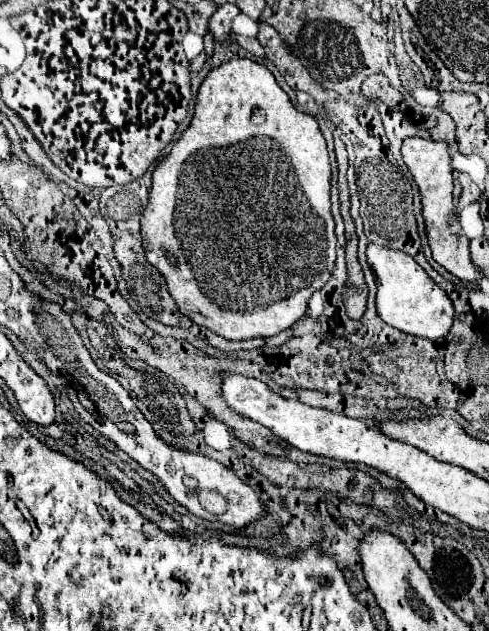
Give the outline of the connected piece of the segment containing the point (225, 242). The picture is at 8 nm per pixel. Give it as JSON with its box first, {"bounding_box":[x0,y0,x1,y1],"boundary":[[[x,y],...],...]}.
{"bounding_box":[141,59,335,341],"boundary":[[[233,59],[211,69],[199,87],[195,115],[191,125],[183,131],[181,139],[173,145],[171,153],[159,161],[153,171],[153,187],[149,191],[149,205],[141,217],[141,233],[145,239],[145,253],[153,267],[165,277],[171,297],[185,317],[193,323],[211,329],[213,333],[229,341],[245,341],[253,337],[273,337],[297,323],[307,311],[307,303],[315,291],[319,291],[331,275],[335,263],[335,221],[331,215],[331,163],[325,139],[317,121],[311,115],[299,113],[289,101],[287,93],[277,85],[273,73],[251,59]]]}

